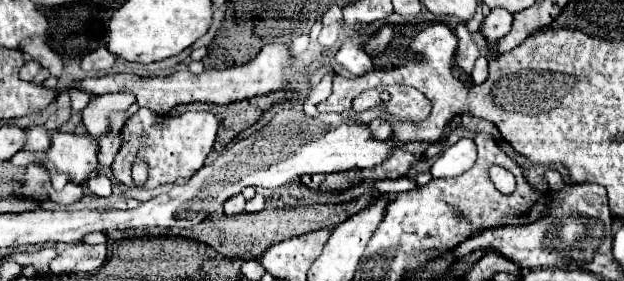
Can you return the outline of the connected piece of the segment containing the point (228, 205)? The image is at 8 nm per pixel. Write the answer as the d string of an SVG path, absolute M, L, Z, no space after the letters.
M237 194L237 196L229 198L229 200L223 204L223 208L225 208L225 214L227 214L227 216L243 214L243 212L245 212L245 198L243 198L243 194Z

